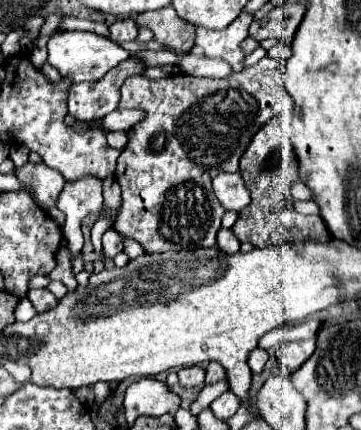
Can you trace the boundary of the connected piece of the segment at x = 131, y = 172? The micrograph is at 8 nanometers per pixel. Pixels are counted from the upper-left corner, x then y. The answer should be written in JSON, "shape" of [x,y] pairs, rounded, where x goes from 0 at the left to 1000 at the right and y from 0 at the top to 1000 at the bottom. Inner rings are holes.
{"shape":[[[737,126],[715,149],[676,158],[659,172],[637,172],[632,181],[543,181],[543,177],[521,177],[521,172],[488,172],[488,177],[465,177],[449,186],[421,186],[404,177],[366,177],[343,191],[338,200],[338,233],[332,233],[332,251],[388,251],[404,256],[410,270],[366,293],[360,312],[355,312],[355,340],[338,349],[332,367],[327,367],[327,395],[321,395],[321,419],[338,437],[338,479],[332,479],[332,498],[321,502],[321,521],[316,530],[332,544],[349,544],[360,553],[371,553],[377,563],[393,567],[393,577],[404,586],[465,586],[465,581],[543,581],[543,577],[593,577],[598,572],[598,540],[609,530],[609,512],[620,498],[620,484],[609,479],[609,470],[598,465],[593,447],[587,447],[587,414],[604,405],[604,381],[609,381],[609,400],[648,400],[659,395],[659,372],[670,367],[676,349],[687,344],[693,326],[704,321],[704,312],[759,270],[770,270],[781,260],[787,242],[809,242],[809,228],[798,219],[798,209],[787,205],[787,186],[781,186],[781,149],[753,135],[748,126]]]}

